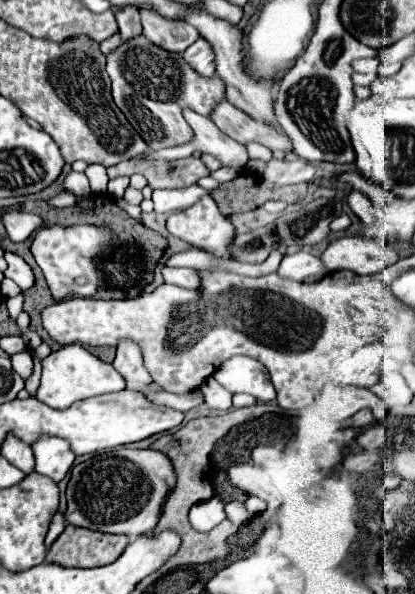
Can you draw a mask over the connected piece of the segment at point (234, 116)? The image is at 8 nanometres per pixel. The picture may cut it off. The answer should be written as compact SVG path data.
M221 100L215 110L211 112L211 120L217 124L219 130L223 130L227 136L235 138L239 144L259 142L267 146L269 150L291 150L291 142L285 132L279 132L267 124L261 124L229 104L227 100Z

